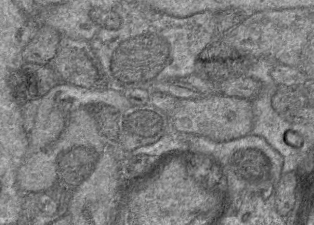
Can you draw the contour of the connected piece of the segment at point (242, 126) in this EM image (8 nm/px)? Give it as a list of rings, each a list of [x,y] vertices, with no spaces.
[[[223,94],[199,99],[177,99],[176,107],[169,115],[172,127],[180,133],[200,135],[217,142],[230,141],[250,134],[253,118],[251,100]]]

